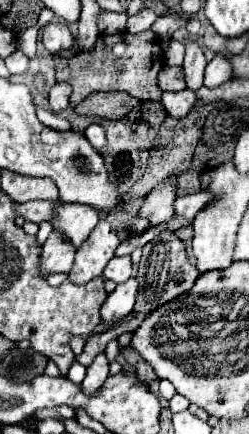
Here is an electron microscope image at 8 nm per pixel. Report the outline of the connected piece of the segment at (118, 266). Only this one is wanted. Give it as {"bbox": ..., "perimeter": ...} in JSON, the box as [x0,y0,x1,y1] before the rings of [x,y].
{"bbox":[103,256,133,284],"perimeter":[[[123,256],[123,258],[111,258],[107,268],[103,270],[103,278],[113,280],[115,284],[127,282],[133,276],[133,268],[131,268],[131,256]]]}

